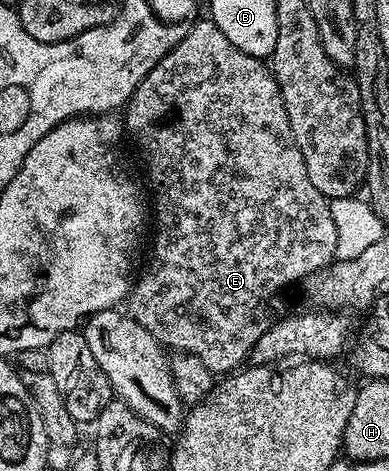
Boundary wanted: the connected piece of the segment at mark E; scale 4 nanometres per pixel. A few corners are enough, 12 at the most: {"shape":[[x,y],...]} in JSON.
{"shape":[[209,20],[124,130],[154,259],[124,306],[237,371],[336,258],[273,69]]}

